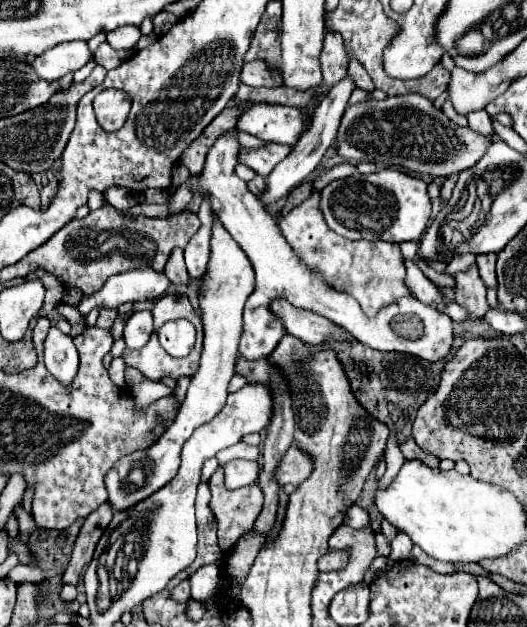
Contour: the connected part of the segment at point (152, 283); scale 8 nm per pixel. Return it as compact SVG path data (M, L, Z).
M140 267L130 269L124 273L118 273L110 277L102 291L98 291L92 297L84 297L78 303L78 311L82 315L88 315L94 307L120 307L124 303L144 301L144 299L160 299L170 287L170 279L164 273L154 271L152 267Z

